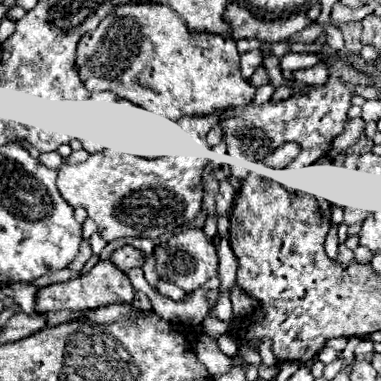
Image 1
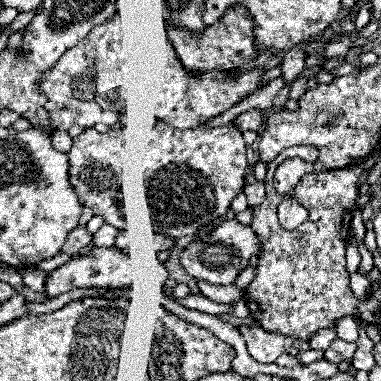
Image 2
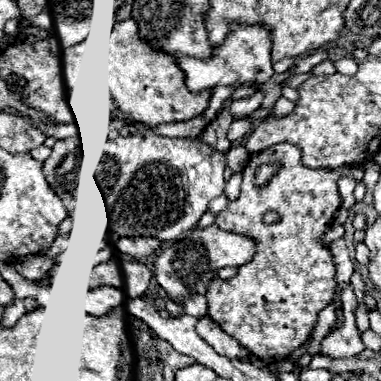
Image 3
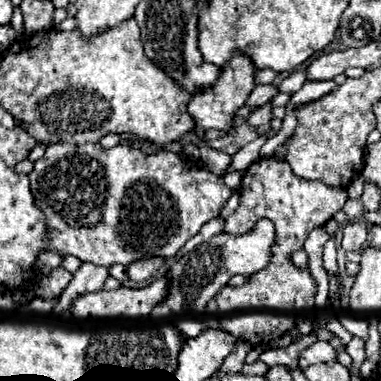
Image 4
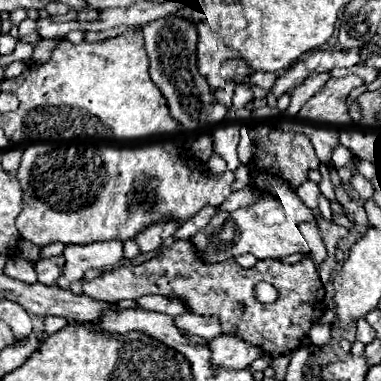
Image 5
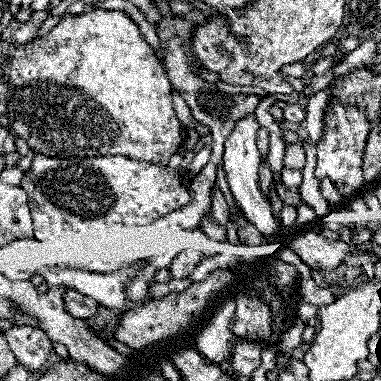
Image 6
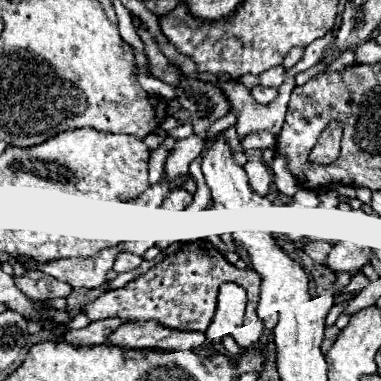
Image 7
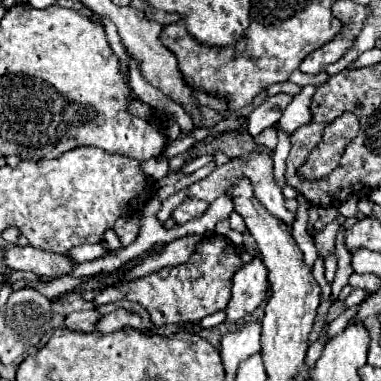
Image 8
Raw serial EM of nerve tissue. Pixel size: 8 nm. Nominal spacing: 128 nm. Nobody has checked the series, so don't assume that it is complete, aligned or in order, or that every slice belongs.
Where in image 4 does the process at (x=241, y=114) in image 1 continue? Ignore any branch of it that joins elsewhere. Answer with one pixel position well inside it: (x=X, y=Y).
(x=329, y=144)

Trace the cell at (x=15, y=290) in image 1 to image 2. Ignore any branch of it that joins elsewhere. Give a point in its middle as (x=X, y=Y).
(x=33, y=278)

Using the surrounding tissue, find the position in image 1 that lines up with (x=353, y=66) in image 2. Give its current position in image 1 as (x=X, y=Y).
(x=322, y=49)

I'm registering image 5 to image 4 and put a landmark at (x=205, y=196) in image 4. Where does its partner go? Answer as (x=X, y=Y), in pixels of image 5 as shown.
(x=203, y=177)

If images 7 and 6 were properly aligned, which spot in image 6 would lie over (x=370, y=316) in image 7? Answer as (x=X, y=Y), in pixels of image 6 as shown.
(x=353, y=319)

